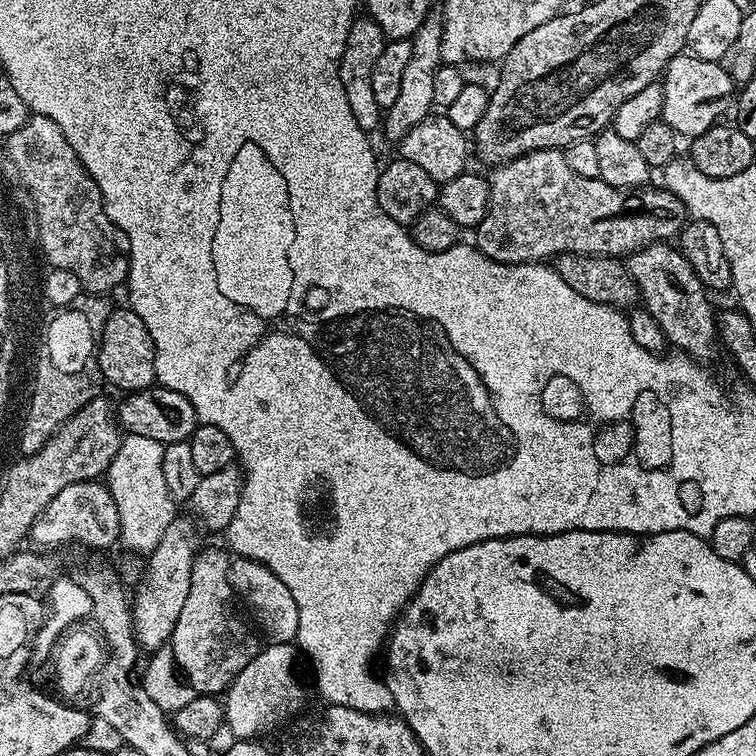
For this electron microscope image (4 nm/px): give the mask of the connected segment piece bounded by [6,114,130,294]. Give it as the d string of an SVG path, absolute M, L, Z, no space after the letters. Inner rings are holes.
M29 115L27 122L18 130L14 130L6 138L8 144L8 156L12 159L14 167L20 171L32 200L36 203L36 232L40 235L40 248L44 256L49 260L52 268L70 270L78 278L81 289L88 294L108 294L111 288L116 288L128 279L128 255L130 254L130 242L118 226L106 214L104 199L86 166L74 154L74 146L66 142L66 134L58 130L50 118Z

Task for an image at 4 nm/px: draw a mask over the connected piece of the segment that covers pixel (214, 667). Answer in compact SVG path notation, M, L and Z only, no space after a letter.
M221 548L197 551L190 574L190 594L186 594L186 606L182 606L182 614L178 614L170 641L176 666L196 694L223 693L262 647L262 641L236 613L238 597L230 584L232 560Z

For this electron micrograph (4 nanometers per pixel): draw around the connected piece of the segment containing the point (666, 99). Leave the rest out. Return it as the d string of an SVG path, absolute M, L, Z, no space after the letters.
M691 54L675 56L662 73L662 120L670 125L677 137L691 138L706 134L721 123L724 111L734 104L734 85L723 63L703 60Z

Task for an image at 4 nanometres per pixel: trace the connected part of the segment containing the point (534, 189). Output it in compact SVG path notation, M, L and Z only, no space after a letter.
M543 148L527 152L525 156L519 156L509 162L501 164L491 169L492 176L488 180L490 190L490 202L486 210L486 218L474 230L474 243L482 254L486 254L491 260L497 260L503 264L531 264L533 262L548 262L560 255L562 252L573 252L576 256L615 256L617 258L627 257L638 248L643 248L645 244L663 241L665 238L672 238L679 233L686 220L686 209L676 195L665 190L663 187L645 187L643 190L636 190L629 194L625 189L615 188L599 178L582 178L582 174L574 174L566 162L563 151L559 148Z

